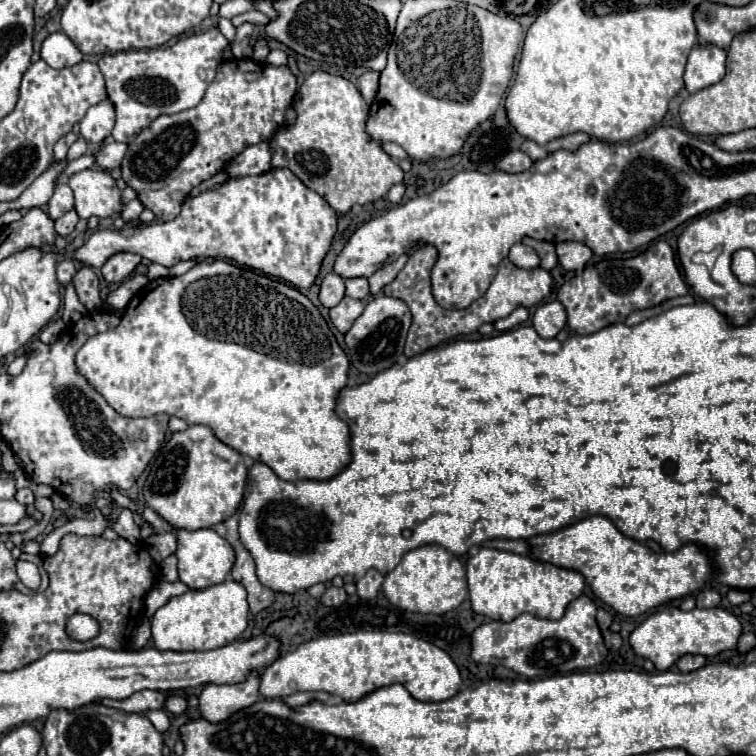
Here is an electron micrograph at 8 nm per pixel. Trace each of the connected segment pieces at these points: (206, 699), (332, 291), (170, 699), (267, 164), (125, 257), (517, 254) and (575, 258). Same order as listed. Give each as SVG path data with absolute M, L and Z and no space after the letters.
M251 671L245 681L235 685L207 683L199 695L199 711L209 721L223 721L259 699L259 671Z
M327 273L321 283L319 301L325 307L335 307L345 295L345 281L337 273Z
M171 693L171 695L167 695L167 701L165 701L165 707L171 711L171 713L175 713L175 715L179 715L179 713L183 713L185 709L187 709L187 701L185 701L185 697L183 695L177 695L177 693Z
M267 141L257 143L235 155L231 161L225 163L225 175L229 179L239 179L247 175L261 175L271 169L271 149Z
M115 253L111 255L105 265L101 267L101 275L107 283L119 283L123 281L137 265L141 263L141 257L135 253Z
M515 243L511 247L508 257L519 268L531 270L540 266L539 255L531 247L527 247L523 243Z
M563 241L557 243L557 257L559 265L567 271L579 271L587 265L587 261L593 257L593 251L577 241Z

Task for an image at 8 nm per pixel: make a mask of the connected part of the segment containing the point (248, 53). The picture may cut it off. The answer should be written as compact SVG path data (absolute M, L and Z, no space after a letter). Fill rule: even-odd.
M245 23L245 25L237 27L235 41L231 43L231 53L235 55L235 59L251 59L253 57L251 35L253 35L253 25Z

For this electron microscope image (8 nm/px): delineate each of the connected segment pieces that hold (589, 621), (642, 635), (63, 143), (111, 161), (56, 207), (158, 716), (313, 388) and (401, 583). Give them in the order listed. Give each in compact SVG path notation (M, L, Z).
M581 595L567 605L565 615L559 621L541 619L529 613L523 613L509 623L487 620L471 633L471 657L477 663L505 665L523 677L537 679L595 667L607 657L607 647L595 621L595 603L587 595Z
M695 607L693 611L663 609L663 611L651 613L639 627L631 631L629 645L639 657L651 659L659 671L667 671L681 655L687 655L687 653L715 657L725 649L735 649L741 631L743 627L739 619L721 607L715 607L715 609Z
M71 131L71 133L67 133L67 135L63 135L59 141L57 141L57 145L55 145L55 161L59 161L59 159L63 159L65 155L67 155L67 149L69 149L69 145L71 143L75 143L79 137Z
M119 141L107 143L99 149L97 163L103 169L115 169L121 165L121 159L125 157L125 153L127 153L127 143L119 143Z
M59 183L47 205L49 205L49 217L51 219L63 217L63 213L67 213L67 211L73 209L73 193L71 193L71 187L65 185L65 183Z
M145 711L145 717L149 721L153 721L153 725L159 733L165 733L169 729L169 717L163 711Z
M211 259L211 261L199 261L191 271L179 277L163 277L155 279L147 285L145 295L135 305L129 305L121 317L121 323L113 331L99 333L91 337L77 353L77 365L79 371L103 393L103 397L109 401L109 405L119 411L125 417L153 417L157 413L167 413L173 417L179 417L187 421L189 425L207 425L213 429L215 437L223 441L225 445L237 449L239 453L249 455L253 461L263 461L269 465L279 477L285 481L297 481L297 479L331 479L347 461L351 461L351 449L349 449L349 429L335 417L335 393L343 385L347 385L347 367L349 359L345 351L339 347L337 339L333 337L329 325L321 317L319 309L297 289L285 285L279 279L255 273L247 267L237 267L223 259Z
M423 545L409 551L401 563L387 573L383 581L383 593L391 605L403 611L415 613L447 613L457 609L467 595L465 567L459 557L443 549L441 545Z

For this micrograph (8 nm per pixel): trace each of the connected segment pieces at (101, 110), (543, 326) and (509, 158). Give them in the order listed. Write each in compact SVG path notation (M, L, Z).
M105 99L99 105L93 105L79 125L87 143L103 143L115 125L115 109L111 109L111 101Z
M555 299L555 301L547 301L543 305L537 307L537 311L533 313L533 327L541 337L553 339L567 323L567 313L563 309L563 305Z
M511 151L497 163L497 169L507 173L521 173L521 171L527 171L531 165L533 165L533 159L527 153Z

